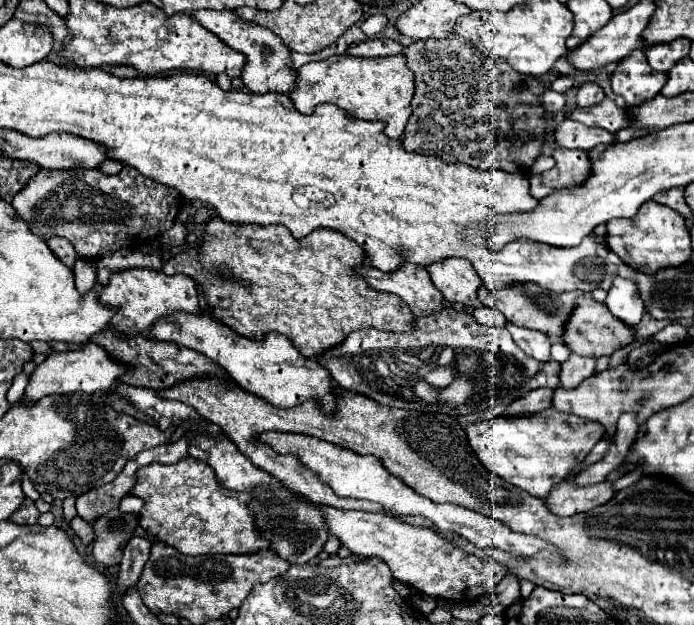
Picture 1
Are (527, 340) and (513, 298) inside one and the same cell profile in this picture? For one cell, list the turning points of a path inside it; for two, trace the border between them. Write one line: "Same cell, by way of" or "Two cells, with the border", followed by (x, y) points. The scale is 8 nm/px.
Two cells, with the border (508, 322), (511, 322), (514, 326), (526, 327), (526, 330), (540, 331), (542, 334), (548, 335), (552, 340)

